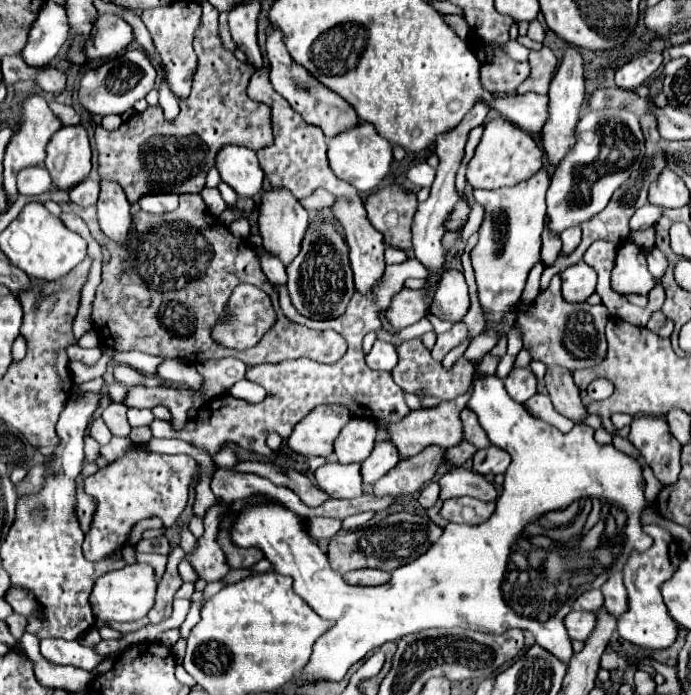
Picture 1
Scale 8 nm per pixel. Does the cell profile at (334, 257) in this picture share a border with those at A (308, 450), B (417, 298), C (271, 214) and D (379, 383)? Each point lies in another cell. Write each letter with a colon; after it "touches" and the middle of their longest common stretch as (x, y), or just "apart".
A: apart
B: apart
C: touches (301, 240)
D: touches (293, 304)

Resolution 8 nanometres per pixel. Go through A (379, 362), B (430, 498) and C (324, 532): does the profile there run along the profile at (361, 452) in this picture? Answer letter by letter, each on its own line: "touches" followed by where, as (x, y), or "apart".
A: apart
B: apart
C: apart

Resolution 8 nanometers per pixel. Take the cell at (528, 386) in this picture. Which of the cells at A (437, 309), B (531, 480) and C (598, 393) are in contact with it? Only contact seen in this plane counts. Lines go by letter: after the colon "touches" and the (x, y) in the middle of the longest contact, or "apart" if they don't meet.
A: apart
B: touches (509, 394)
C: apart

